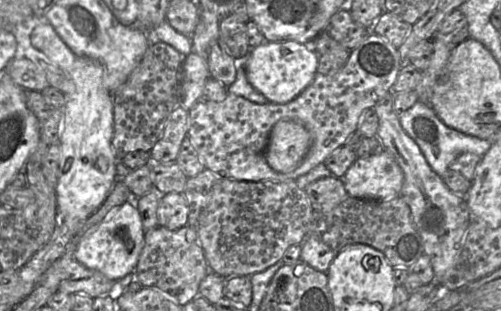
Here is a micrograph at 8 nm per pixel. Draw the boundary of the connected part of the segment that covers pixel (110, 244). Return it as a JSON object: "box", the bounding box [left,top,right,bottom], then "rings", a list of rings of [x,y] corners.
{"box":[74,199,145,281],"rings":[[[130,199],[124,202],[110,217],[105,219],[97,226],[91,228],[79,241],[74,252],[74,258],[80,264],[91,270],[97,270],[105,275],[111,281],[119,281],[125,276],[134,273],[139,256],[144,247],[145,230],[137,208],[135,207],[135,200]]]}

